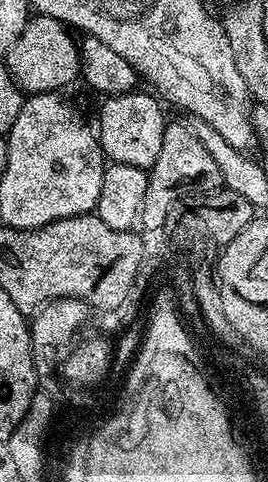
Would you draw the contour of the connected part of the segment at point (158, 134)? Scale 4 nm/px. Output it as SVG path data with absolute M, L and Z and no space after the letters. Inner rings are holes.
M152 93L115 94L104 99L101 115L95 121L95 133L101 143L101 152L110 163L131 164L148 171L163 148L163 132L167 117L161 111L162 103Z

